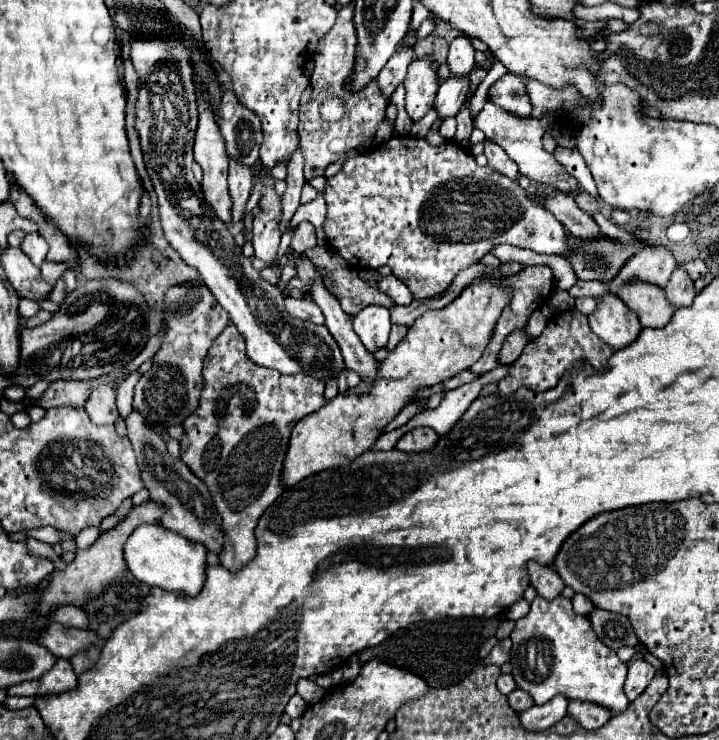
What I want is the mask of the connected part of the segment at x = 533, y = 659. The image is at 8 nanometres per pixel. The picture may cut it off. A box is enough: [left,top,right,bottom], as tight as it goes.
[511,595,629,715]

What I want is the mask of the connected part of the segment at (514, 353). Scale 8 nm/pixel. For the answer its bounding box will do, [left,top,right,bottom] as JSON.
[499,327,529,363]

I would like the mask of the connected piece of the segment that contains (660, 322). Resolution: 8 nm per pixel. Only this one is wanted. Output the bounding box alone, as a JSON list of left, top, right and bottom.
[619,283,675,327]

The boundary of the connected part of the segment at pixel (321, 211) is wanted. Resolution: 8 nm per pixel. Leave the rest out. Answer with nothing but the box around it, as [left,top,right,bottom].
[287,196,326,230]

